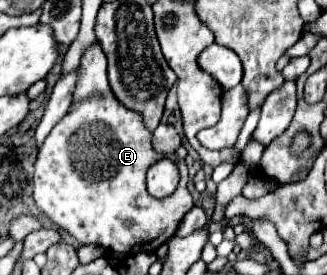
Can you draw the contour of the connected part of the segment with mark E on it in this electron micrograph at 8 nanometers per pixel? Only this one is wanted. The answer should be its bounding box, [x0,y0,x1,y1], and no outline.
[34,43,194,253]

